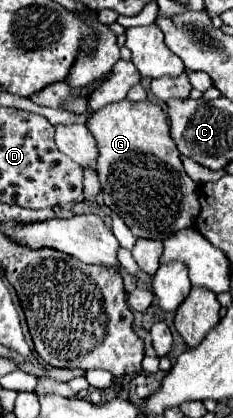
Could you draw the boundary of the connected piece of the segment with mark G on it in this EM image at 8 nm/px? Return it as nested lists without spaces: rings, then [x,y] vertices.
[[[129,100],[107,104],[105,108],[91,114],[91,118],[87,120],[87,128],[99,148],[97,172],[105,206],[121,216],[137,238],[165,240],[195,222],[195,218],[199,216],[199,188],[197,182],[193,182],[183,170],[179,150],[175,148],[175,142],[169,134],[167,116],[159,104],[149,100],[143,100],[139,104],[131,104]]]

